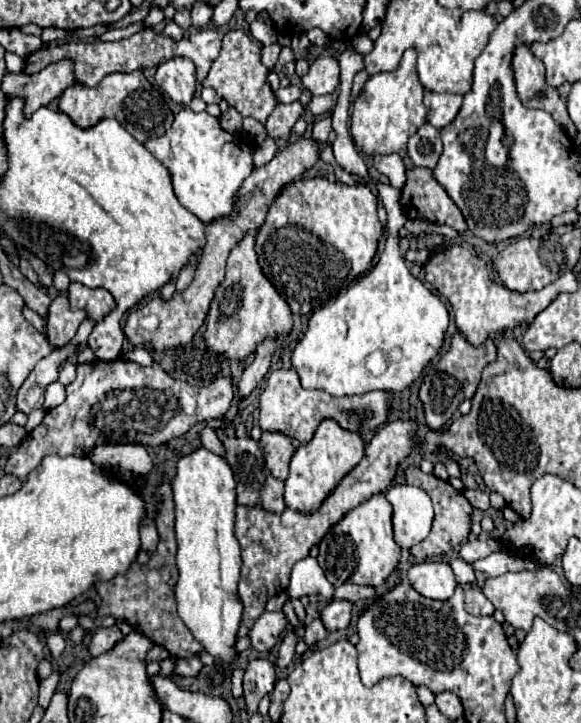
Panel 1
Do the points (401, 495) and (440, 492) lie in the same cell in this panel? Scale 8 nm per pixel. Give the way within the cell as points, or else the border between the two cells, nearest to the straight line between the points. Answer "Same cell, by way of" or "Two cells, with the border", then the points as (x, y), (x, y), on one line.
Two cells, with the border (406, 483), (422, 488), (431, 497), (434, 508), (434, 520), (427, 539), (419, 542), (419, 544), (415, 544), (415, 547), (412, 547), (410, 550)

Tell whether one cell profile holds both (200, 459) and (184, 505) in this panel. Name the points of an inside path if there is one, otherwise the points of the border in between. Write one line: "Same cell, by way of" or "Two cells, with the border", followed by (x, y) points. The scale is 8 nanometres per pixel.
Same cell, by way of (191, 475)

